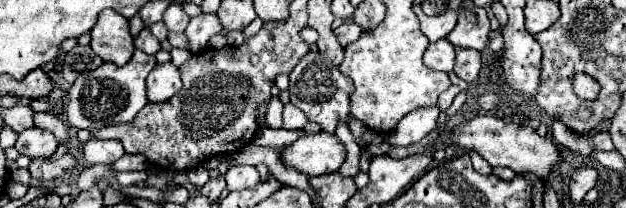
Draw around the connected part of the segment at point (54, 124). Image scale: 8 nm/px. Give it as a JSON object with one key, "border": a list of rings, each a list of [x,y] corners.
{"border":[[[33,112],[33,120],[35,120],[35,126],[37,126],[37,128],[43,128],[43,130],[53,132],[59,142],[67,142],[69,132],[67,132],[65,124],[63,124],[57,116],[47,114],[47,112]]]}

